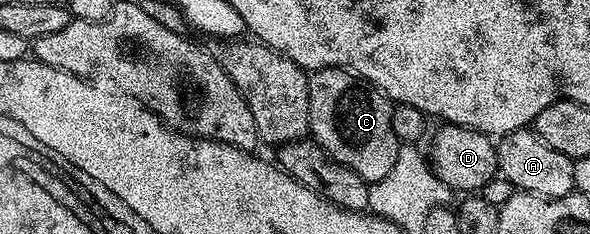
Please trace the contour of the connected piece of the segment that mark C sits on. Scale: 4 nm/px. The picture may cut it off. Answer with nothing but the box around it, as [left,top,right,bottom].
[308,67,400,184]

